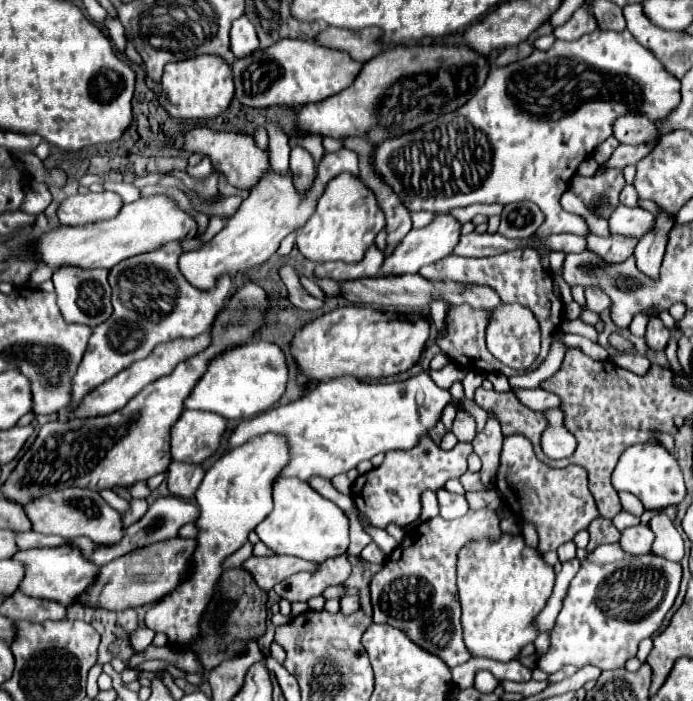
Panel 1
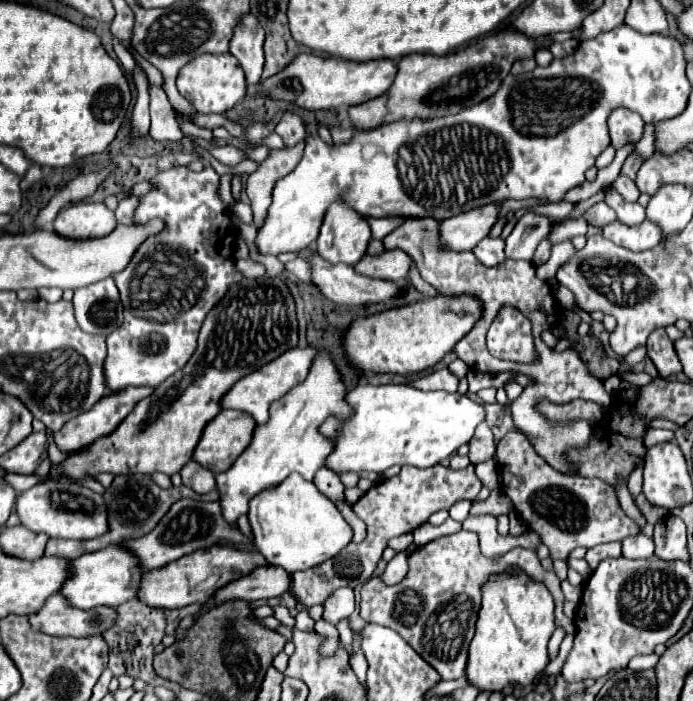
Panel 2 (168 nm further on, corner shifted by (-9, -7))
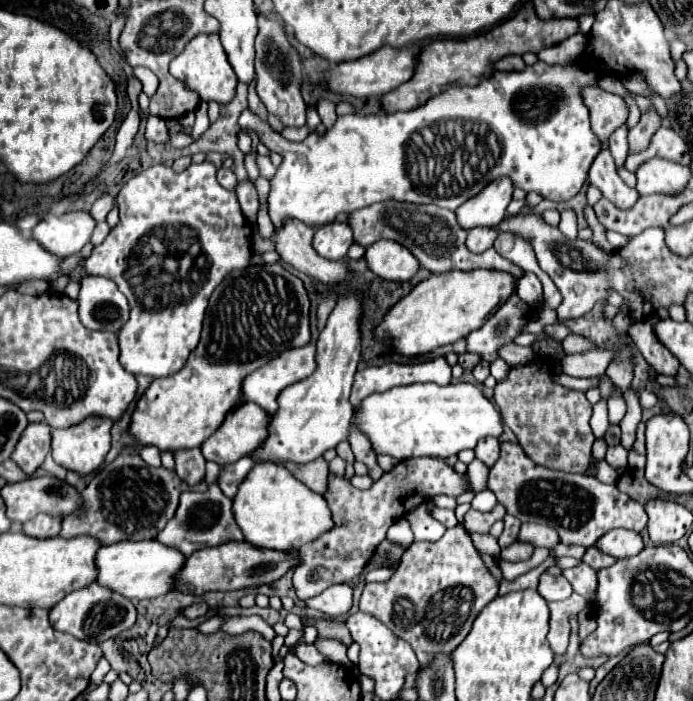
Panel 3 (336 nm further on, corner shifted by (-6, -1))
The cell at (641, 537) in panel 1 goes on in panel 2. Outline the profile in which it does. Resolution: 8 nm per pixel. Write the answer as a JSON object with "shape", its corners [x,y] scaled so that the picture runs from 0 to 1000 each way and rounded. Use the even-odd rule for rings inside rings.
{"shape":[[[928,759],[913,767],[902,767],[896,779],[899,779],[896,790],[902,796],[934,796],[934,793],[942,793],[942,785],[945,785],[942,770],[934,767]]]}

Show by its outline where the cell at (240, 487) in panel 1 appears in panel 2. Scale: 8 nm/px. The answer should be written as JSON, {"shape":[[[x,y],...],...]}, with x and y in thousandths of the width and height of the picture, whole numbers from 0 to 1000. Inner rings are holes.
{"shape":[[[472,499],[460,502],[446,536],[429,548],[417,562],[391,576],[388,599],[374,605],[356,642],[339,656],[339,662],[313,679],[313,699],[319,708],[322,736],[336,748],[348,733],[356,733],[359,713],[385,696],[405,690],[420,673],[431,673],[440,685],[452,685],[455,673],[469,665],[472,650],[483,642],[483,625],[460,616],[472,596],[501,602],[512,585],[498,571],[501,553],[492,534]]]}

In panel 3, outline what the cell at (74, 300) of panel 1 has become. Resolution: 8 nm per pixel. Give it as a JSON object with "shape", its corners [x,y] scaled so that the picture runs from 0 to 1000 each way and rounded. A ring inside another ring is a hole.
{"shape":[[[118,394],[113,419],[115,459],[130,471],[170,474],[185,456],[185,431],[170,408],[144,394]]]}

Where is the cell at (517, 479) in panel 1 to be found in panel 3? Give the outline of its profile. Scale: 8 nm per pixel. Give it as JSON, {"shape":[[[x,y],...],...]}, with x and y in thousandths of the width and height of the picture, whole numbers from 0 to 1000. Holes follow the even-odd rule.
{"shape":[[[745,631],[724,633],[722,653],[707,668],[704,699],[710,699],[719,710],[719,716],[730,722],[733,733],[750,739],[753,745],[773,745],[773,748],[788,748],[788,750],[799,753],[805,759],[811,776],[837,776],[837,779],[848,782],[848,779],[857,779],[863,773],[863,767],[869,767],[869,762],[874,762],[883,753],[909,753],[909,756],[924,759],[935,745],[929,722],[915,716],[903,705],[898,705],[886,690],[863,688],[860,682],[846,679],[846,676],[823,676],[823,673],[805,673],[805,670],[799,673],[794,668],[776,665],[768,653],[762,653],[756,648],[753,636],[747,636]]]}

